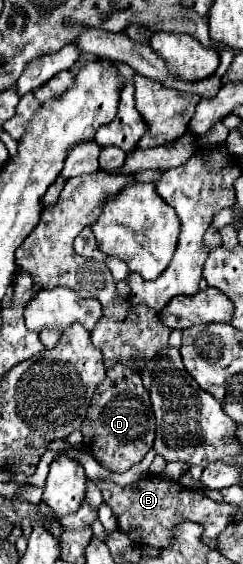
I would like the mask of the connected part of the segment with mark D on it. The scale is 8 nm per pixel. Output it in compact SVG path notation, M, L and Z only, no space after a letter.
M113 366L105 370L105 380L95 388L81 432L83 444L91 448L99 464L111 472L127 472L133 464L145 458L145 454L153 448L155 418L139 372L127 370L127 366Z

